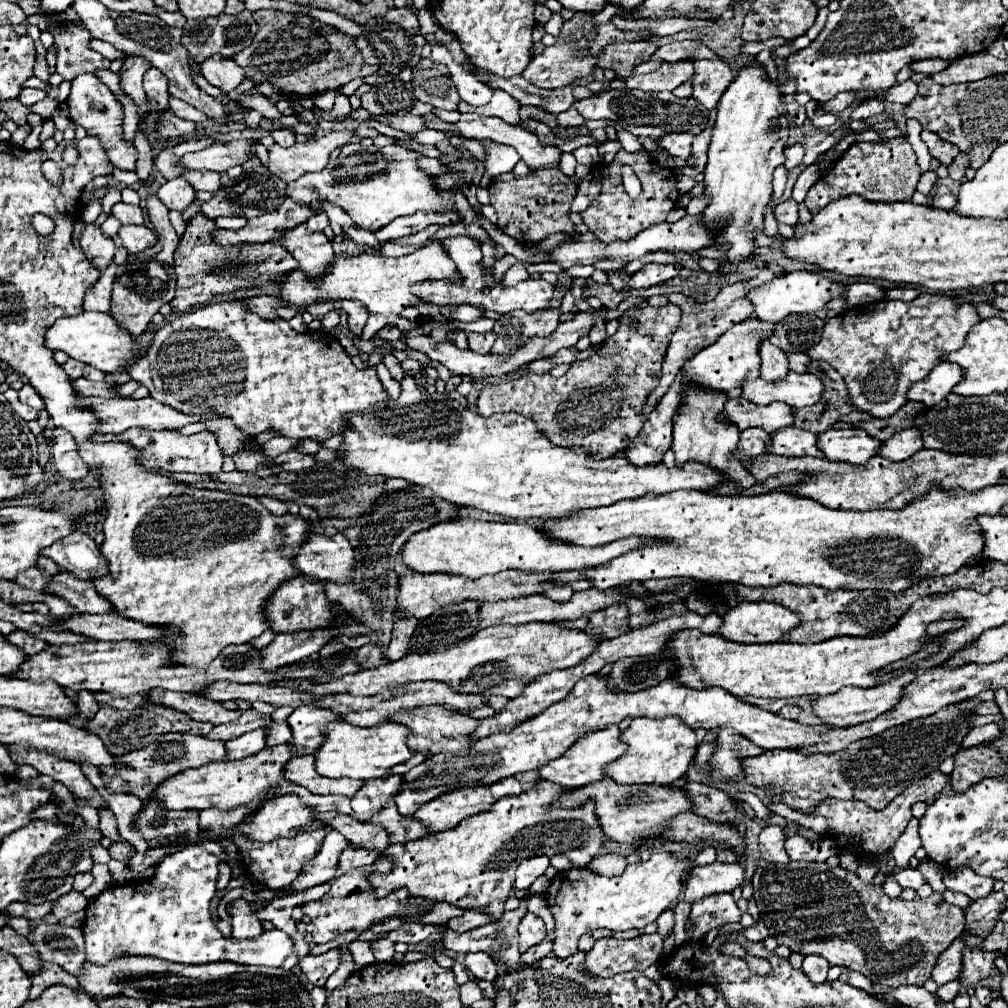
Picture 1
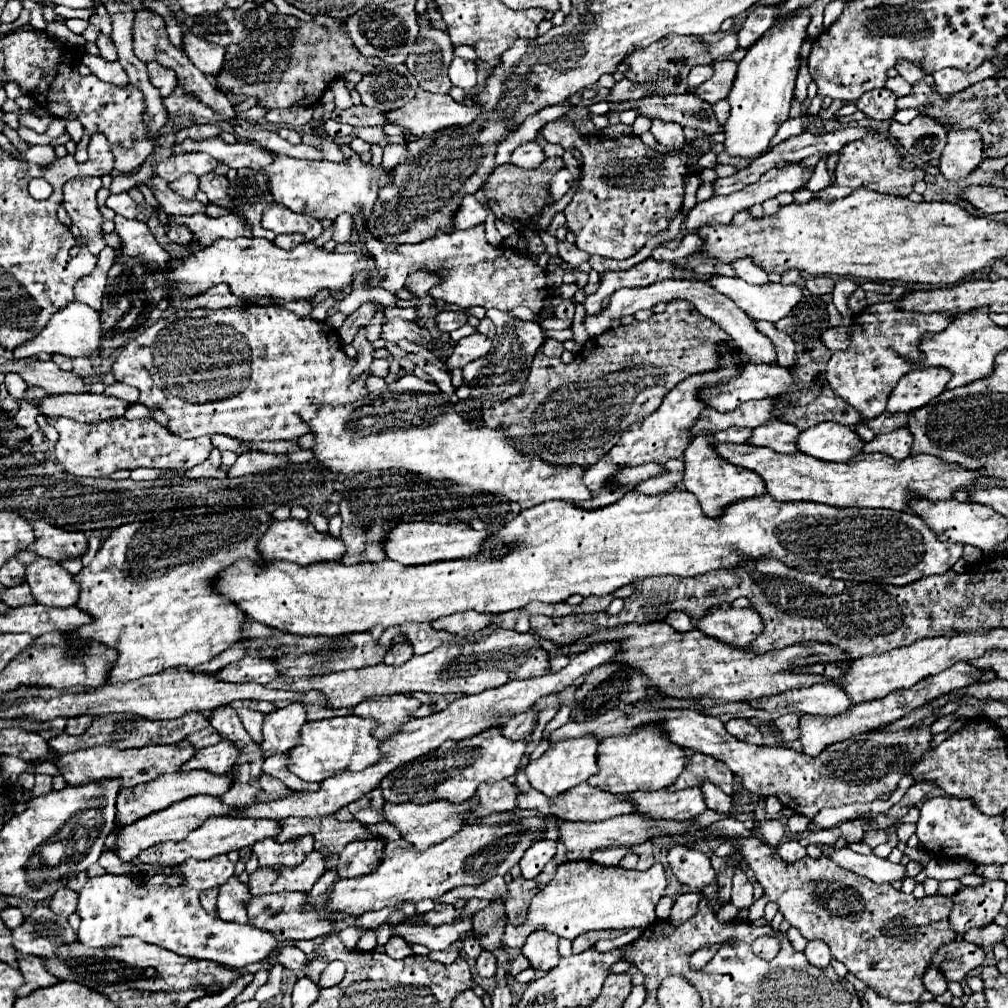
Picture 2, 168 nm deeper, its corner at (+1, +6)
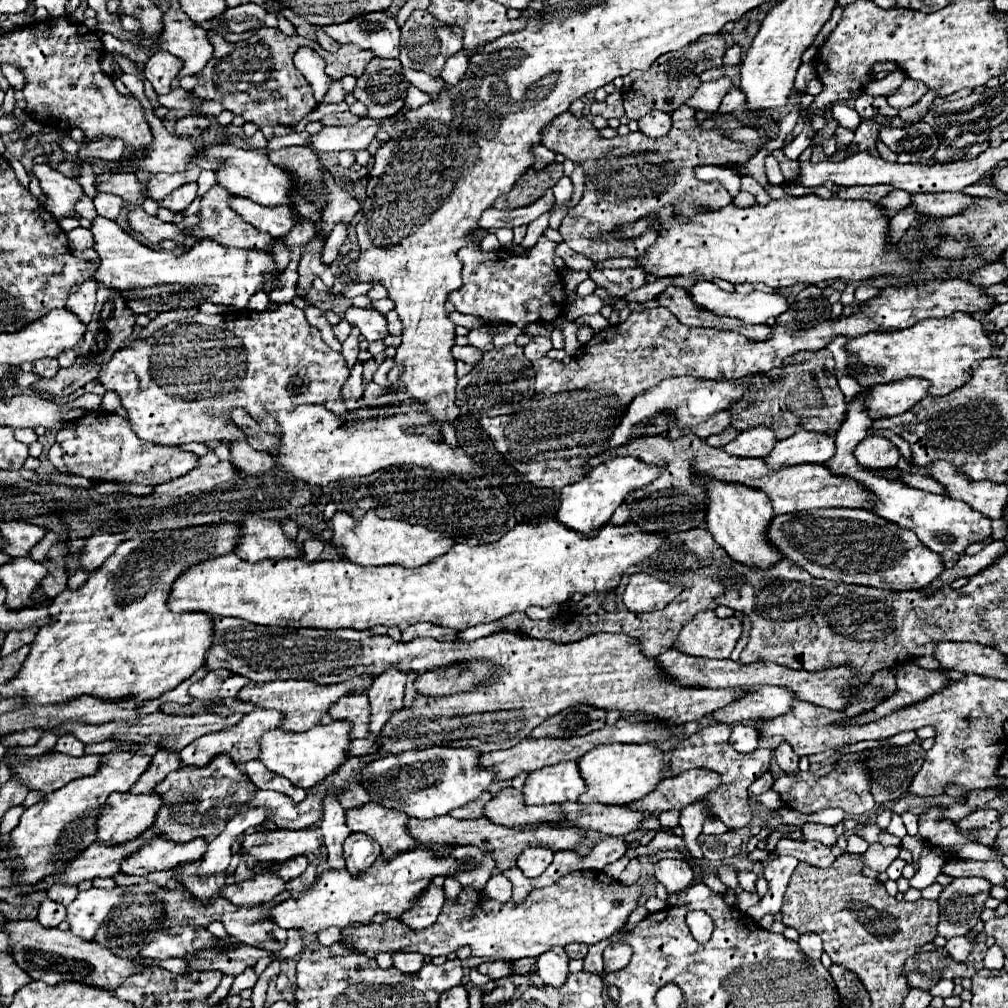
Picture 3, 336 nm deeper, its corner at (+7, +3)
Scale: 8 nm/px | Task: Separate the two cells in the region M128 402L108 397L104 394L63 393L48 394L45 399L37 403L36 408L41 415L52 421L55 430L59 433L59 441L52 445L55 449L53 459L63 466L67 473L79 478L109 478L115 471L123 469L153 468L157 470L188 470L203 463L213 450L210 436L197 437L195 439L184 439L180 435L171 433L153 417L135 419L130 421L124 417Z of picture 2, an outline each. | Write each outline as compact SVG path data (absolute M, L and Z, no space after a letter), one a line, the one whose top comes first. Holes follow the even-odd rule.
M91 392L48 394L36 405L39 413L49 421L65 417L80 423L98 423L124 417L129 407L128 402L117 397Z
M151 416L144 419L135 419L135 421L119 417L98 423L80 423L74 421L74 419L59 417L52 423L59 433L59 441L52 445L52 448L55 449L53 459L60 463L67 473L79 478L109 478L115 471L138 468L185 471L203 463L214 448L211 444L210 436L184 439L180 435L169 432L167 427L158 423Z

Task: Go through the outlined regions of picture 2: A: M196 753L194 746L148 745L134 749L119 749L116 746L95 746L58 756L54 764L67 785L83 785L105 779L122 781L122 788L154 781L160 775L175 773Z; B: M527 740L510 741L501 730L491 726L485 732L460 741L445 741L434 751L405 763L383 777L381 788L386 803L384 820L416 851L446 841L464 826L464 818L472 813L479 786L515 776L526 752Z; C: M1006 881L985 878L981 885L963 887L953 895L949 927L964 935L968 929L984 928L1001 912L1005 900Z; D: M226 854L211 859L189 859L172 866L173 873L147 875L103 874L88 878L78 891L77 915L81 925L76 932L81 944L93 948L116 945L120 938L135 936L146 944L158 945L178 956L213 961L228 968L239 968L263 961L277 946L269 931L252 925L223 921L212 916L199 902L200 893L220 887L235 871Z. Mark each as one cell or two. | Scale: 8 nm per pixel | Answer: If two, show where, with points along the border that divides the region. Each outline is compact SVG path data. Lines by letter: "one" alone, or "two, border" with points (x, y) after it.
A: one
B: two, border (474, 796), (460, 803), (449, 803), (444, 800), (427, 803), (386, 801)
C: one
D: one

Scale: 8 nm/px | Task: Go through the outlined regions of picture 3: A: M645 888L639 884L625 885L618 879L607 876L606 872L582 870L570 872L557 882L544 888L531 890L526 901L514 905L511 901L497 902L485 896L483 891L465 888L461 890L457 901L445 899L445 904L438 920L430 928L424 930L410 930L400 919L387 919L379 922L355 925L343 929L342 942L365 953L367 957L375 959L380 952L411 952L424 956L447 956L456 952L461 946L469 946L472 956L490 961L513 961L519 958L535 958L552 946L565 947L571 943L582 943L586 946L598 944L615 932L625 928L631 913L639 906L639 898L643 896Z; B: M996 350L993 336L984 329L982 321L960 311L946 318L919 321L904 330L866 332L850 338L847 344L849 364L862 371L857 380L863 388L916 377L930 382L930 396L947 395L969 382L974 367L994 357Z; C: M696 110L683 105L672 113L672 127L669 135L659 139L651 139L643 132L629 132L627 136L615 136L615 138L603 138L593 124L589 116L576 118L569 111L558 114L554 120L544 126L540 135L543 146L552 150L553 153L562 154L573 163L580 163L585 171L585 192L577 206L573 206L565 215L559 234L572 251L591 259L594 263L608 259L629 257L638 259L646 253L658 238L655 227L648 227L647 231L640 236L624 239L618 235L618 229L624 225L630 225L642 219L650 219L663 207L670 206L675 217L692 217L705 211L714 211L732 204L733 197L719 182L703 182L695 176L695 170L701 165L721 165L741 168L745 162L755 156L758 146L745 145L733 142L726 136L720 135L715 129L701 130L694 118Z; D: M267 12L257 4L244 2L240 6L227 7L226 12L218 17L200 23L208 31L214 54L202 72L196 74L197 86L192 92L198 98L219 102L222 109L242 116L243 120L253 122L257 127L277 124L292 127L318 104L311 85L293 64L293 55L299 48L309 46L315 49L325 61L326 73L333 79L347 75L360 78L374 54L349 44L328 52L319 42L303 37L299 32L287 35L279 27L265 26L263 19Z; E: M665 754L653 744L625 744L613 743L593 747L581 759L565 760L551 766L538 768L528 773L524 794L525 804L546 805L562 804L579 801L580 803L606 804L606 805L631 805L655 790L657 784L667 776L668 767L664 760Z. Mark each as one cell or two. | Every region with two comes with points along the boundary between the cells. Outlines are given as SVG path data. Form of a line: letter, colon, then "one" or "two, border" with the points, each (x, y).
A: one
B: one
C: one
D: two, border (264, 27), (260, 27), (246, 39), (236, 42), (226, 40), (215, 31), (208, 31)
E: two, border (578, 759), (580, 776), (586, 784), (585, 791), (578, 800)

